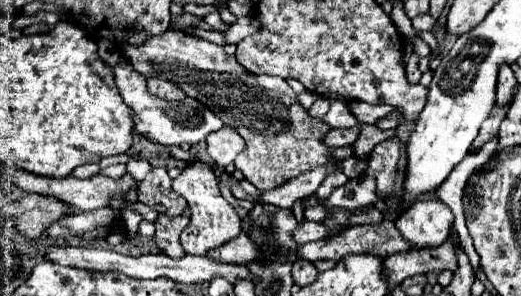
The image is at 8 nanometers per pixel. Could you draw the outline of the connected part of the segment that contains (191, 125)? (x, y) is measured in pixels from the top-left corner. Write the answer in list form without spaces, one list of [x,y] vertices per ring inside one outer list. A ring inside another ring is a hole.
[[[97,42],[97,46],[99,46],[99,58],[103,60],[103,64],[113,70],[115,84],[123,102],[133,110],[133,124],[135,124],[133,128],[147,140],[161,146],[179,146],[183,142],[197,144],[197,142],[203,142],[207,134],[223,126],[219,116],[215,116],[205,104],[201,104],[195,98],[185,98],[181,102],[167,102],[167,100],[159,100],[151,96],[147,90],[147,78],[143,78],[143,74],[133,70],[131,64],[123,62],[123,54],[119,50],[111,50],[107,42]]]

